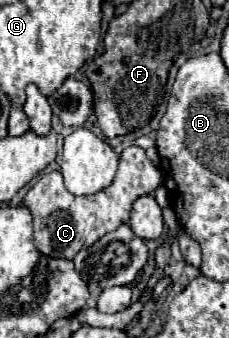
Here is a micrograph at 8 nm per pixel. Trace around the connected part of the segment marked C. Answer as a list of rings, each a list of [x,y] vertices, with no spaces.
[[[127,146],[119,158],[119,170],[115,180],[97,194],[75,196],[65,184],[61,172],[43,174],[23,198],[23,206],[31,210],[35,228],[35,246],[43,256],[73,260],[81,248],[89,248],[101,236],[117,230],[121,224],[129,222],[131,206],[137,198],[151,194],[161,184],[161,172],[145,156],[139,146]]]

